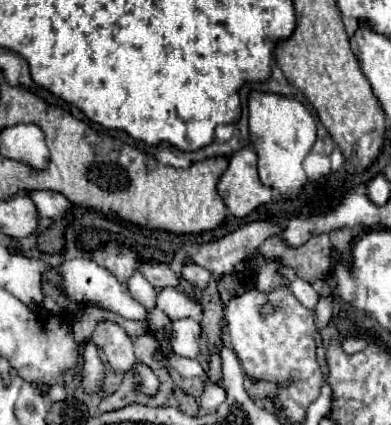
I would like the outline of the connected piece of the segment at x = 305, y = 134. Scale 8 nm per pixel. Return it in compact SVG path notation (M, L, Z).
M254 92L250 96L248 110L250 110L250 140L258 154L260 182L276 190L282 200L294 200L308 182L302 170L302 160L316 142L316 122L312 114L296 98L262 92Z

